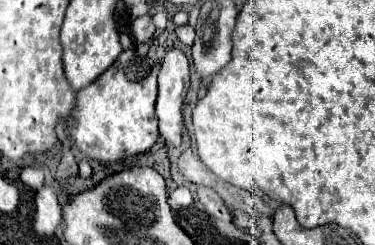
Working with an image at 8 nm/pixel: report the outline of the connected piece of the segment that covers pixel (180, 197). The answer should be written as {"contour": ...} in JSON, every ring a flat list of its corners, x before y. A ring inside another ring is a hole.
{"contour":[[180,186,176,188,172,194,170,194,170,204,172,206,190,206,192,204,192,194,186,186]]}

